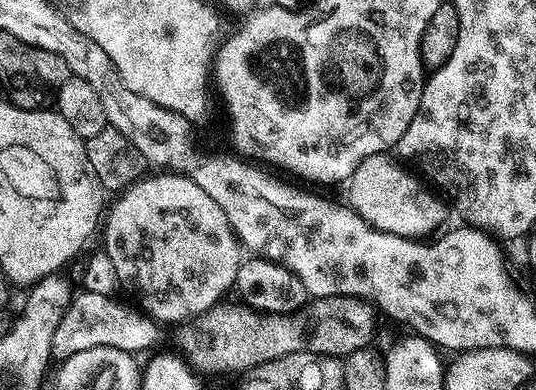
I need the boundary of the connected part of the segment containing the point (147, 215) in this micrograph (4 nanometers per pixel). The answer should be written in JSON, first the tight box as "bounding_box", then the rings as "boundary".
{"bounding_box":[102,171,241,323],"boundary":[[[163,171],[160,177],[144,176],[128,189],[122,190],[115,206],[108,208],[102,224],[102,248],[117,267],[120,286],[136,297],[138,308],[159,323],[182,323],[199,317],[224,300],[227,292],[235,289],[237,271],[241,264],[239,238],[231,229],[225,211],[217,207],[212,197],[193,179],[175,171]]]}

